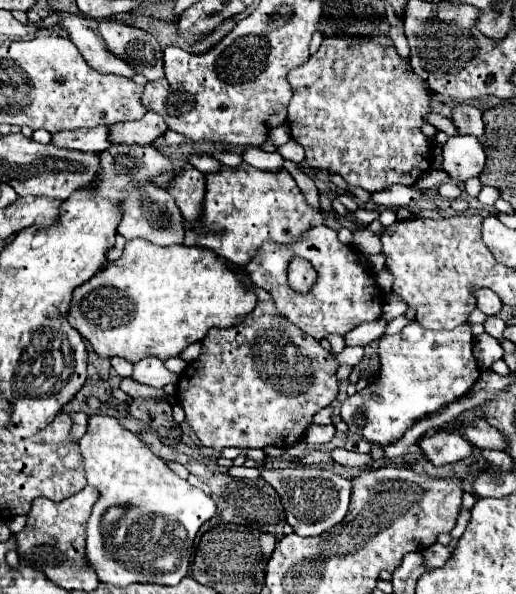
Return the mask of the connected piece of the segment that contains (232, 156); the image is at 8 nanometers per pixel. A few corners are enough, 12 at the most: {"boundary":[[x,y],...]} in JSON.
{"boundary":[[232,151],[212,153],[222,165],[238,167],[242,157]]}

